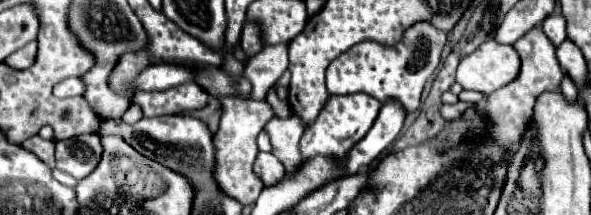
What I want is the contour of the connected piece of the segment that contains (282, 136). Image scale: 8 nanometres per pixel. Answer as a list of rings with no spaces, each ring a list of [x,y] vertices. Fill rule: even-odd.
[[[292,115],[286,120],[278,120],[273,117],[266,126],[272,142],[272,154],[284,164],[286,174],[294,176],[302,164],[298,142],[304,132],[304,124],[300,116]]]

